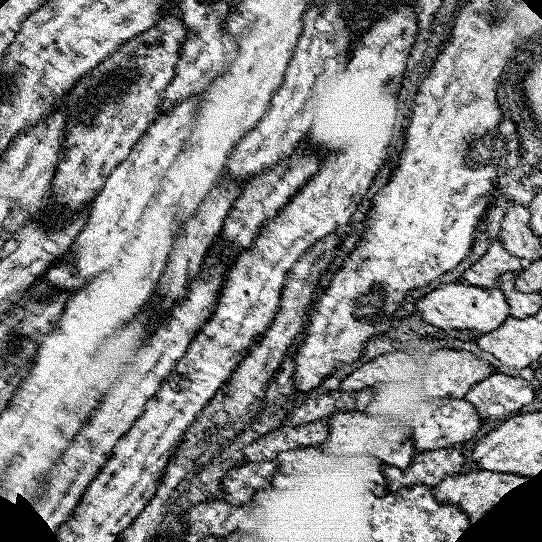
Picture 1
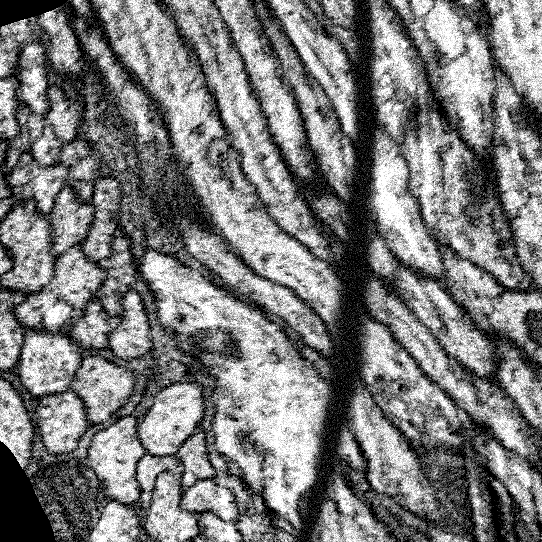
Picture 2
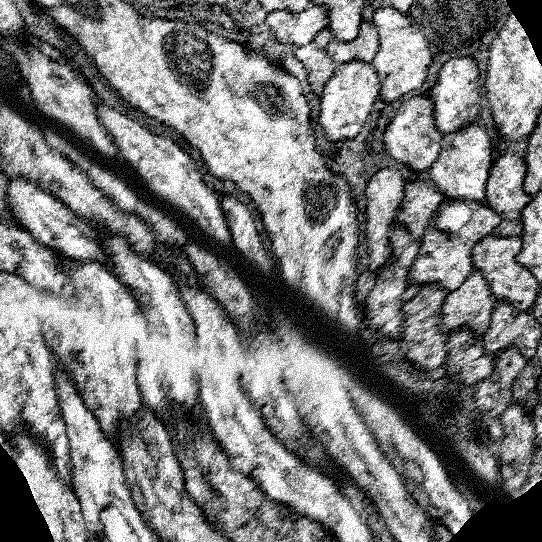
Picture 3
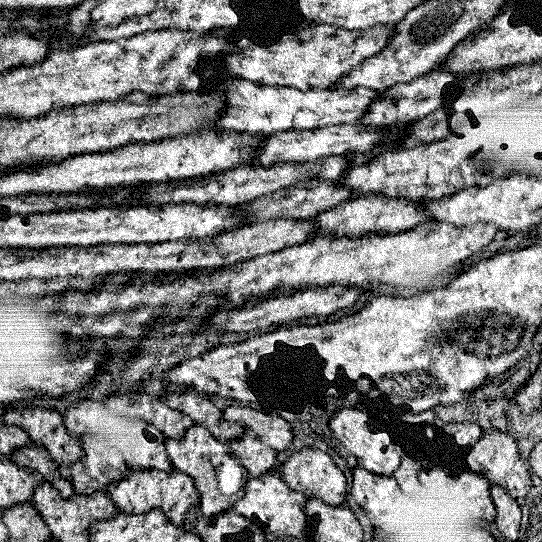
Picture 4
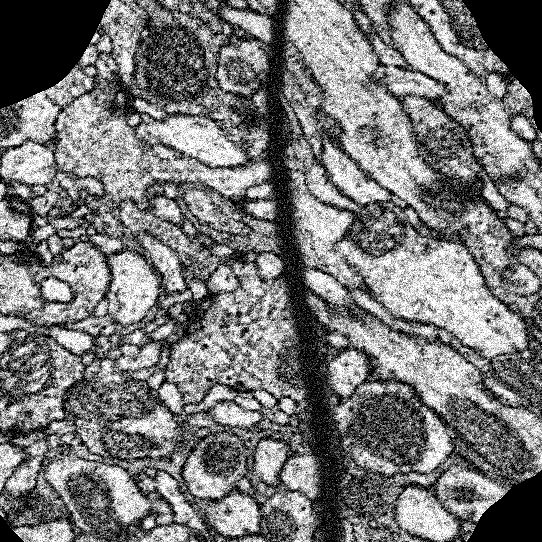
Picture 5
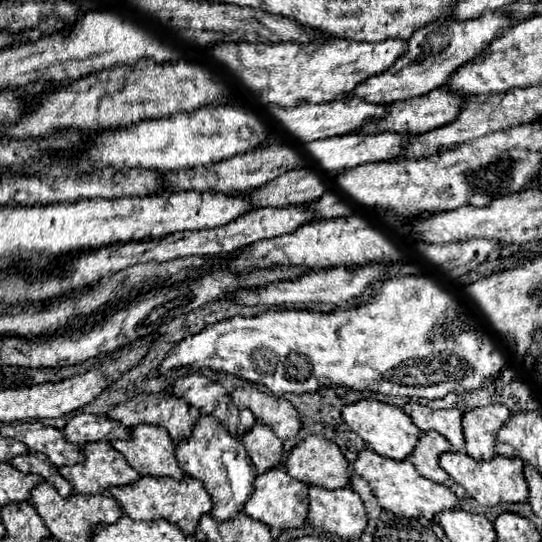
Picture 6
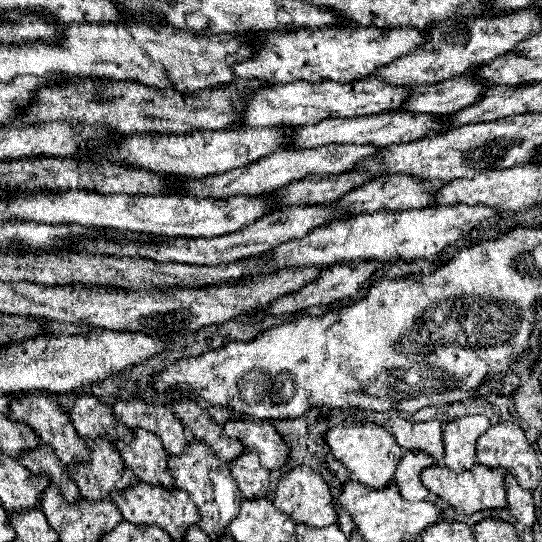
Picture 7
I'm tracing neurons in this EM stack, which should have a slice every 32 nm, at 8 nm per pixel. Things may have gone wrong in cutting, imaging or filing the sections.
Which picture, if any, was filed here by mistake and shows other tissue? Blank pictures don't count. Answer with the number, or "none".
5

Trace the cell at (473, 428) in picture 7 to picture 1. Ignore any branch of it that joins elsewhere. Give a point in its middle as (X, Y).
(516, 236)

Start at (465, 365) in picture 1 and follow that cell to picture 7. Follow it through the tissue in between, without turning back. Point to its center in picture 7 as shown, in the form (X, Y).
(300, 493)

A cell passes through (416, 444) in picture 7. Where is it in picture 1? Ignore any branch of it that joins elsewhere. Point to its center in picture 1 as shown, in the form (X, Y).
(486, 272)

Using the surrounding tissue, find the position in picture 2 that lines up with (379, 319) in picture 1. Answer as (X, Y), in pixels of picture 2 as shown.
(201, 346)

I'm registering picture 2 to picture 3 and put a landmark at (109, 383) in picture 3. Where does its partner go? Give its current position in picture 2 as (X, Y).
(439, 169)

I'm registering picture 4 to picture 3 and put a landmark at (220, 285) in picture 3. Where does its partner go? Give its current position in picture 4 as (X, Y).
(276, 201)

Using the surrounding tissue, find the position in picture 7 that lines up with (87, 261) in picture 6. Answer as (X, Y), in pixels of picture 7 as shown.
(85, 238)

